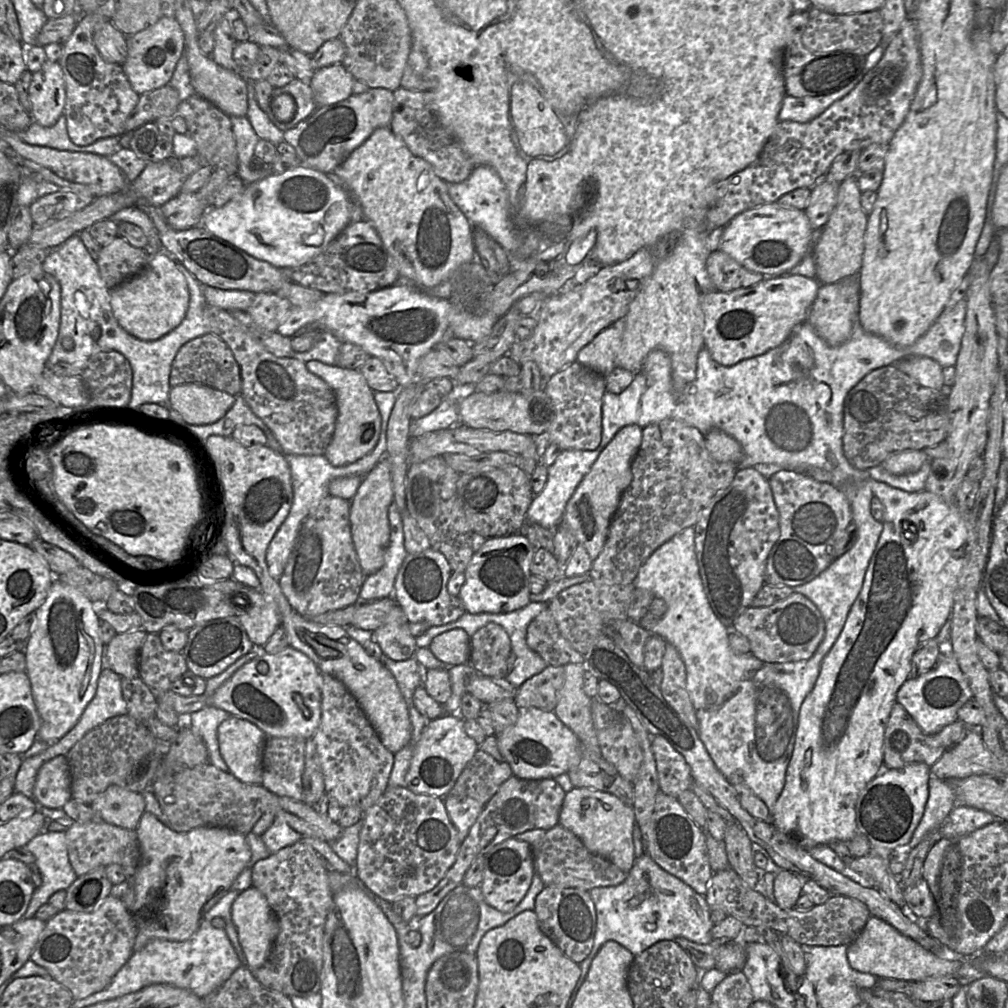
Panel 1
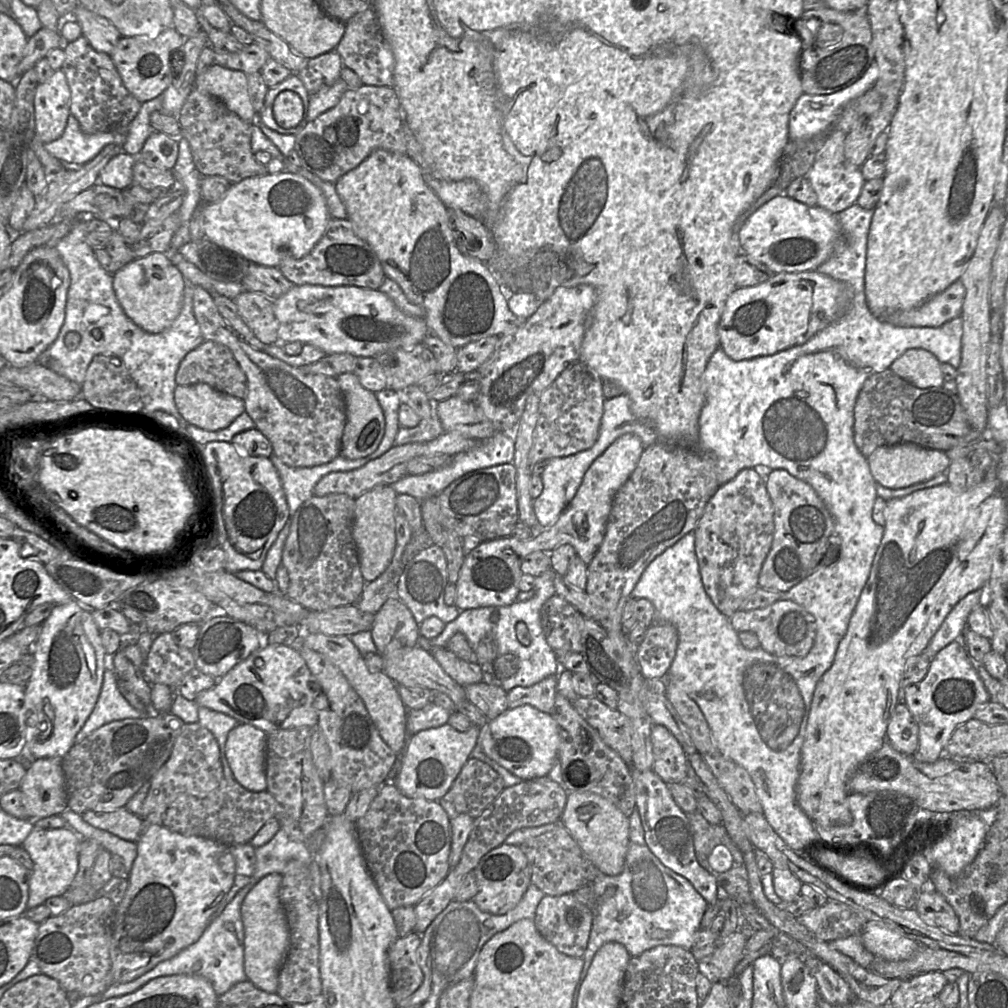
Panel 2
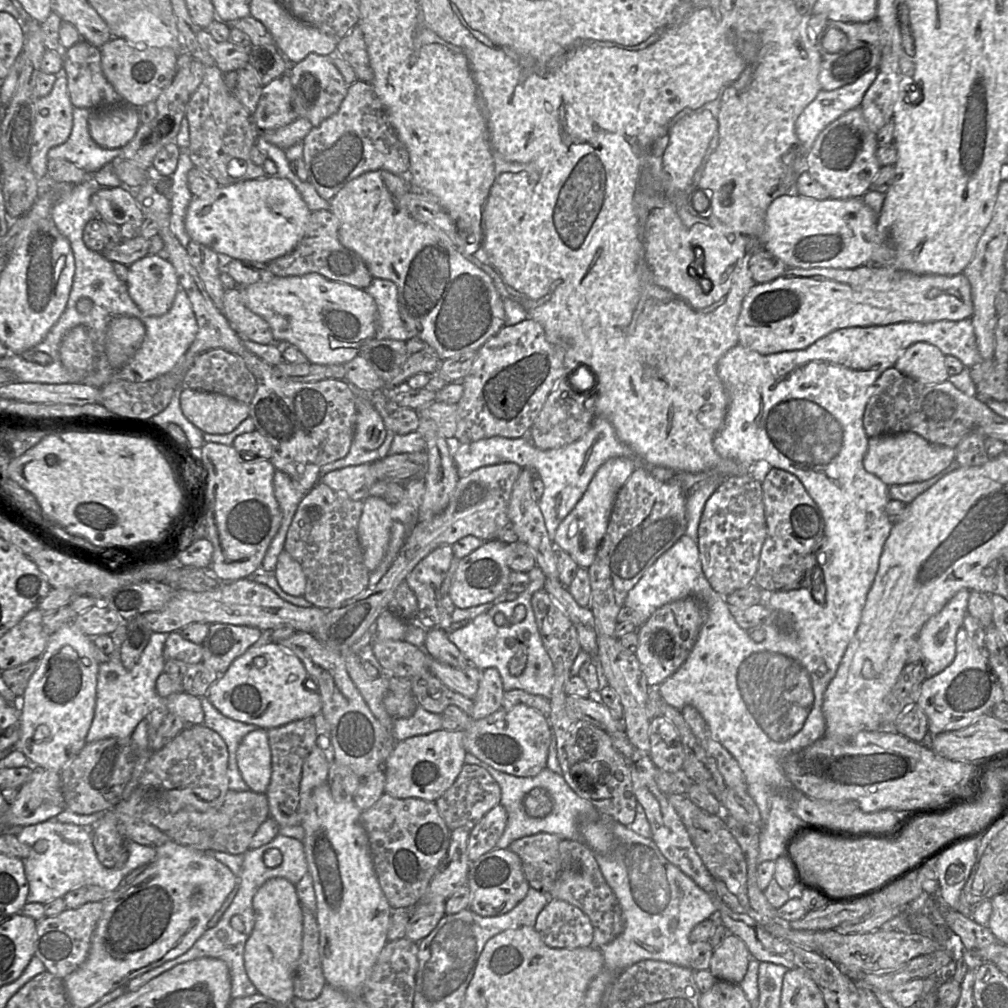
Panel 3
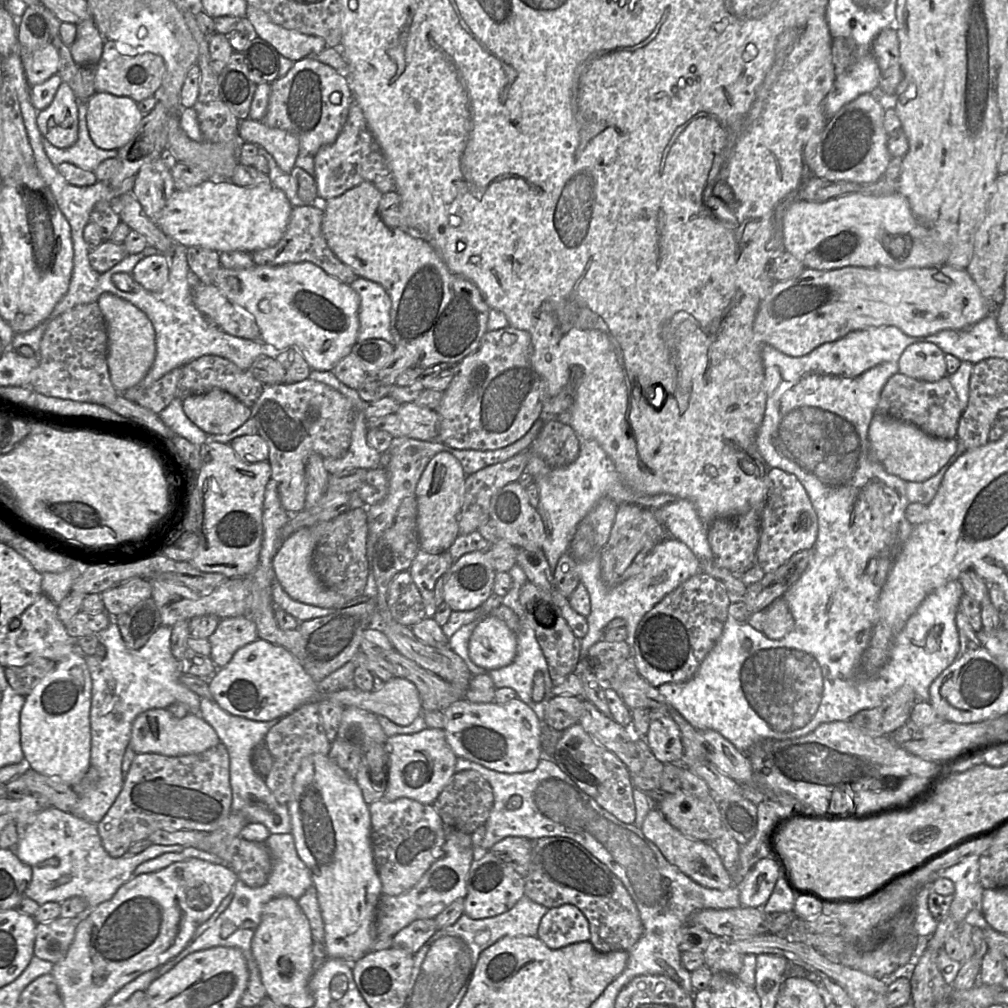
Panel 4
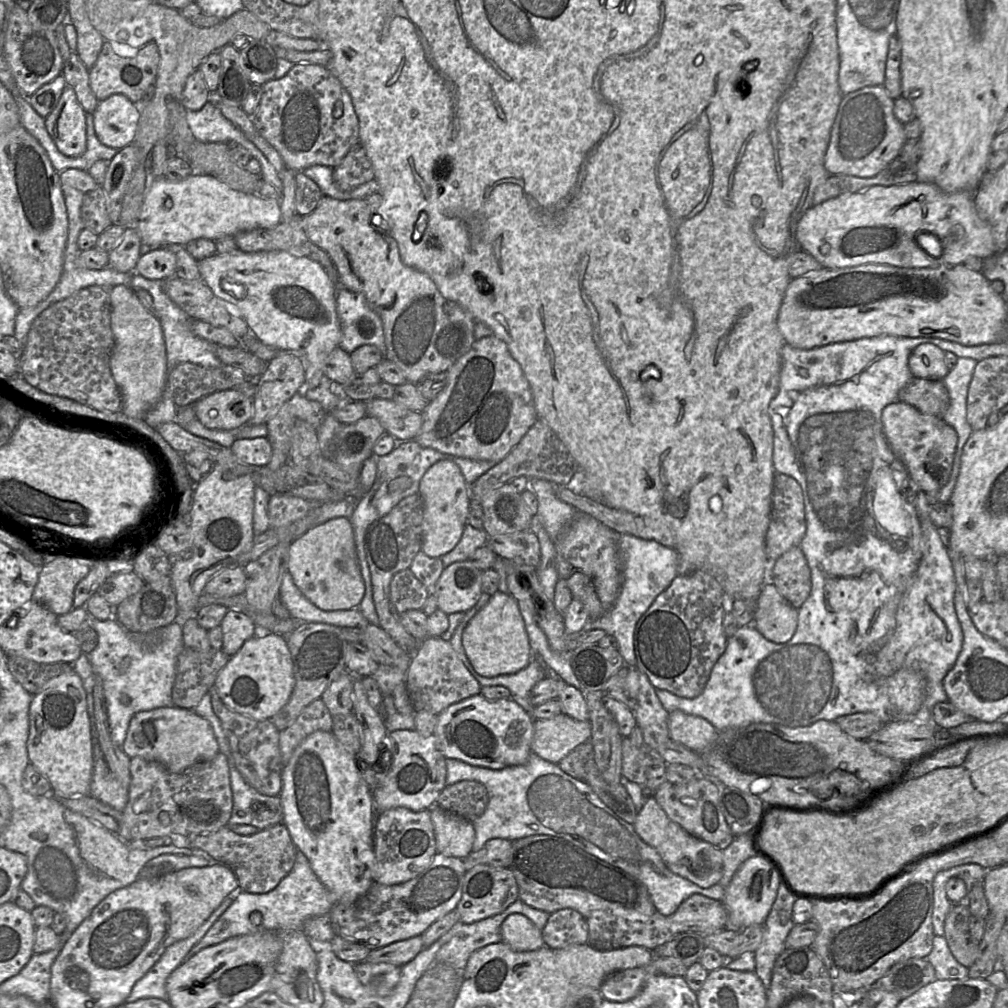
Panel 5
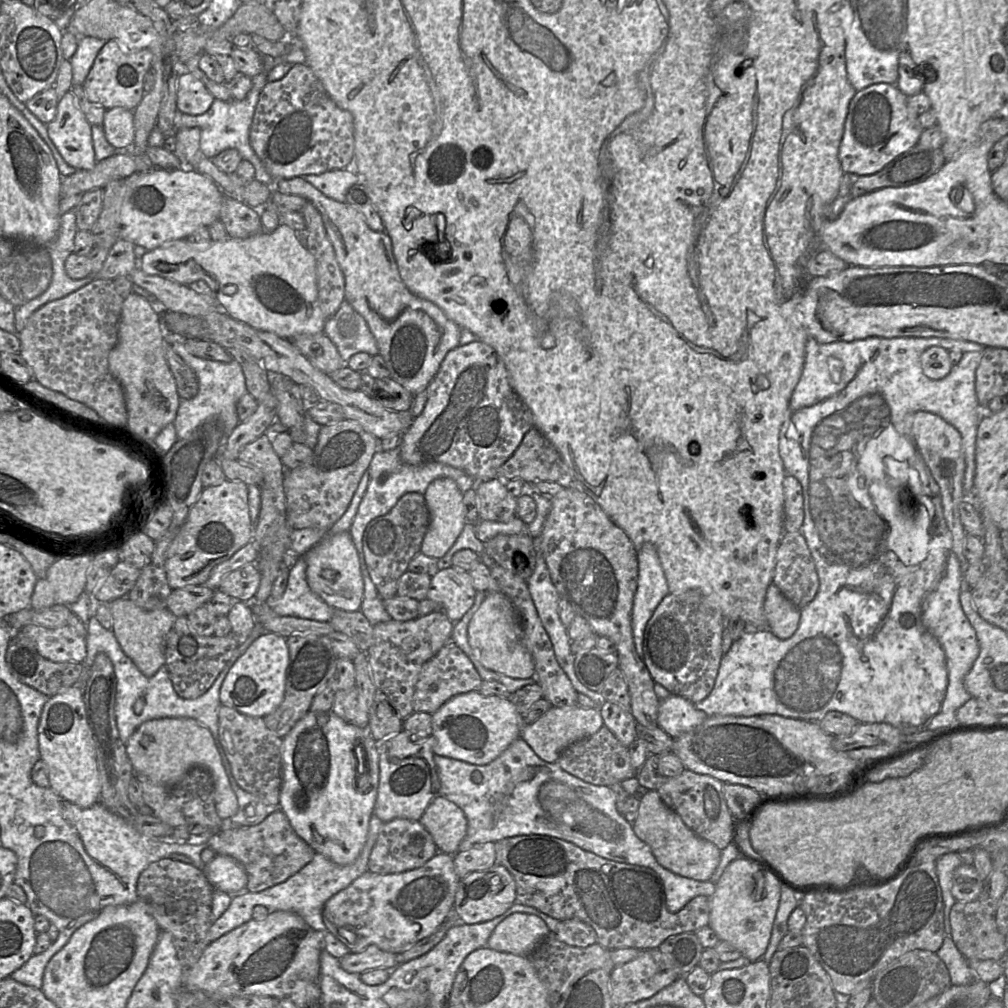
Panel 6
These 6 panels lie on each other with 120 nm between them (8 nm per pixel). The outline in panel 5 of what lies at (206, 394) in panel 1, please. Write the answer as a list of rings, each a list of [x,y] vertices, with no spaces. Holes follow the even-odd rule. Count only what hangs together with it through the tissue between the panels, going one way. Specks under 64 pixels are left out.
[[[237,389],[216,391],[195,402],[194,411],[207,428],[238,430],[252,417],[252,399]]]

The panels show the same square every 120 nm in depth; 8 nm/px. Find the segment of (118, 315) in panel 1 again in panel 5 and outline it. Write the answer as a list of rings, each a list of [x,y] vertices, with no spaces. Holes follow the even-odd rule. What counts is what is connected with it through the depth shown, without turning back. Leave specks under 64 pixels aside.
[[[161,247],[161,248],[152,248],[152,250],[149,253],[140,256],[134,271],[136,271],[136,273],[140,274],[146,279],[159,280],[175,276],[175,269],[176,269],[175,254],[167,247]]]

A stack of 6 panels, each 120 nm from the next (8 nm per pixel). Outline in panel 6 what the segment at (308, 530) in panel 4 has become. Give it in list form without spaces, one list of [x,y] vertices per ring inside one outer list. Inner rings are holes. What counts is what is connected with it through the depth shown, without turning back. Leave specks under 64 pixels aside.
[[[349,531],[327,534],[303,555],[310,589],[333,609],[360,611],[364,596],[364,580],[358,552]]]

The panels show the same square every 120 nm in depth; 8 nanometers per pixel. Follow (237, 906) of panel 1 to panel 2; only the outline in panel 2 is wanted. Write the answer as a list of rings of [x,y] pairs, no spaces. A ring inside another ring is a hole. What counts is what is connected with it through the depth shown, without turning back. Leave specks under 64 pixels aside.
[[[279,873],[264,876],[249,891],[241,904],[244,927],[244,971],[248,980],[268,993],[277,992],[279,971],[290,945],[288,922],[279,898],[281,881],[282,875]]]

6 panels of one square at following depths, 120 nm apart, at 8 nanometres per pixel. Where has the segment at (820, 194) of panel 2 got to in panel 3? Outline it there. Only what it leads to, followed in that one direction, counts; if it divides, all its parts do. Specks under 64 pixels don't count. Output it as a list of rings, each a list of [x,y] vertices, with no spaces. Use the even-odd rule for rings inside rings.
[[[860,107],[851,109],[830,123],[816,138],[805,160],[805,170],[826,190],[830,198],[861,198],[867,193],[878,172],[880,164],[876,157],[878,149],[876,133],[869,128]]]

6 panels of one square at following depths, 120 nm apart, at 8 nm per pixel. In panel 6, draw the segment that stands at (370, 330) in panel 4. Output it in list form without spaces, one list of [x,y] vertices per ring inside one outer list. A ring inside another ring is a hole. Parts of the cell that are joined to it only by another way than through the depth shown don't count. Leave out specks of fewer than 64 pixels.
[[[346,300],[341,303],[338,311],[327,319],[323,332],[334,343],[345,363],[358,352],[365,352],[370,356],[379,354],[376,339],[371,333],[367,322]]]

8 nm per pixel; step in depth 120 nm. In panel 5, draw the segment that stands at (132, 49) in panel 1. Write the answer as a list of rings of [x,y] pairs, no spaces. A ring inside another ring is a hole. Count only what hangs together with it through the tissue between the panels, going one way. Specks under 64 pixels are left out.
[[[104,41],[96,62],[88,70],[90,88],[98,101],[113,94],[122,94],[131,102],[138,102],[149,85],[155,81],[159,64],[157,46],[154,43],[145,44],[135,57],[126,58],[118,56],[110,43]]]

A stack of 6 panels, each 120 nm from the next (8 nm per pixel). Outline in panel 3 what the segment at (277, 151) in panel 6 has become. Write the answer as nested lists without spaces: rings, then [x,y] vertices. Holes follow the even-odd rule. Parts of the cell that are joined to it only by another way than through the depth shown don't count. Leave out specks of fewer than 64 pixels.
[[[311,53],[290,70],[292,83],[292,107],[298,118],[306,118],[312,127],[335,114],[345,98],[348,85],[328,55]]]

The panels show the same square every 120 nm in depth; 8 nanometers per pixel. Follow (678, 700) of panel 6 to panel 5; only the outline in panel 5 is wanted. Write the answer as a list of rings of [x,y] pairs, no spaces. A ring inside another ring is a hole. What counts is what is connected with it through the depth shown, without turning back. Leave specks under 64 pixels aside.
[[[680,710],[669,713],[668,728],[671,740],[698,754],[712,746],[719,732],[706,719]]]

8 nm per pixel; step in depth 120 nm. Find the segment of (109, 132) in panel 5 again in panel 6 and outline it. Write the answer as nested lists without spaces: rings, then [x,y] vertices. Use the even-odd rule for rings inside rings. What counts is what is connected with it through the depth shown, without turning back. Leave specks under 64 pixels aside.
[[[123,107],[107,109],[102,128],[107,141],[117,150],[131,149],[134,142],[133,111]]]

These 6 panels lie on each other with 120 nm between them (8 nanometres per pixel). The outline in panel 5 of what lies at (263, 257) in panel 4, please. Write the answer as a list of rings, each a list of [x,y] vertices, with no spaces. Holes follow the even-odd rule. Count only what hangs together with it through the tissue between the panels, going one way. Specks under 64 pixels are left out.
[[[293,216],[273,228],[241,231],[234,236],[239,250],[246,253],[285,251],[297,257],[318,262],[331,277],[337,278],[337,269],[330,256],[311,242],[301,226],[301,216]]]

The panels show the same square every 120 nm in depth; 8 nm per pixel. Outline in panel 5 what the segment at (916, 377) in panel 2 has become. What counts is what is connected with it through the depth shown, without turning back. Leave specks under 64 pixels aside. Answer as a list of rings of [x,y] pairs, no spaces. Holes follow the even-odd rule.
[[[931,343],[918,345],[909,356],[908,366],[914,377],[931,380],[943,380],[950,371],[945,352]]]

